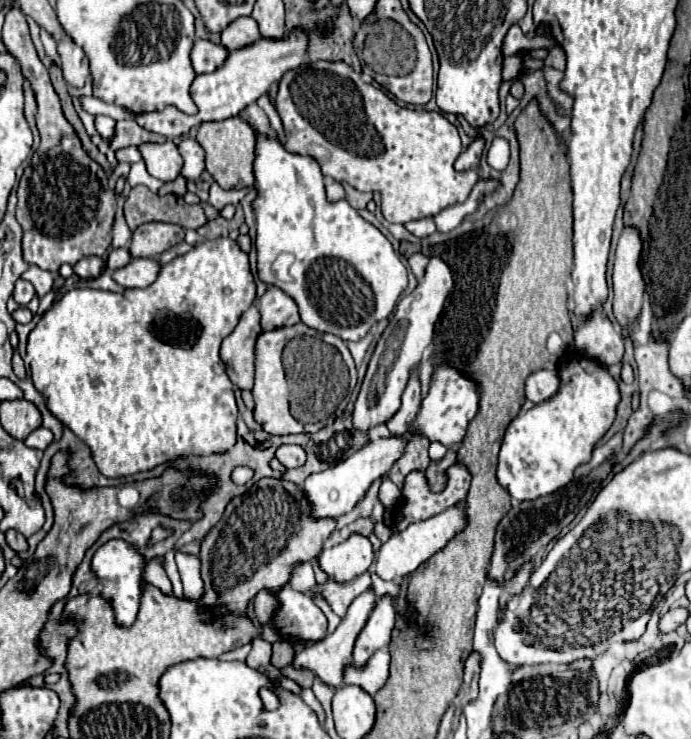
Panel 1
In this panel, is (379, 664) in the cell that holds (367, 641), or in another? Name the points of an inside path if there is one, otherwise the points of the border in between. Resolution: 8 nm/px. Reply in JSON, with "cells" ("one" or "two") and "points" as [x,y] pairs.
{"cells":"two","points":[[352,664],[355,664],[357,667],[363,667],[363,665],[365,665],[365,663],[367,663],[367,661],[379,649],[388,646]]}

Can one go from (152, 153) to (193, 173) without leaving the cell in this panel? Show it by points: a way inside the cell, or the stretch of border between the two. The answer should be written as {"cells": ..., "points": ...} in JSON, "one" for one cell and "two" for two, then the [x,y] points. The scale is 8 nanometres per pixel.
{"cells":"two","points":[[178,146],[179,153],[181,154],[181,157],[184,161],[181,174]]}

